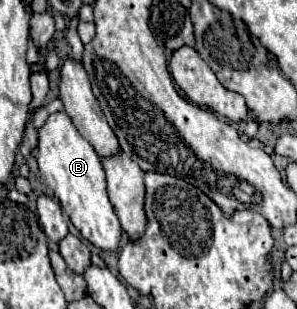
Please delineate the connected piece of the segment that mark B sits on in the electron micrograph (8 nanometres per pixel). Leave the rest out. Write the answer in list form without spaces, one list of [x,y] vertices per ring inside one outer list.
[[[67,113],[49,115],[45,125],[37,131],[39,139],[39,171],[45,183],[53,189],[63,211],[69,215],[75,229],[95,247],[105,253],[113,253],[121,241],[121,223],[107,197],[105,171],[97,151],[79,135]]]

